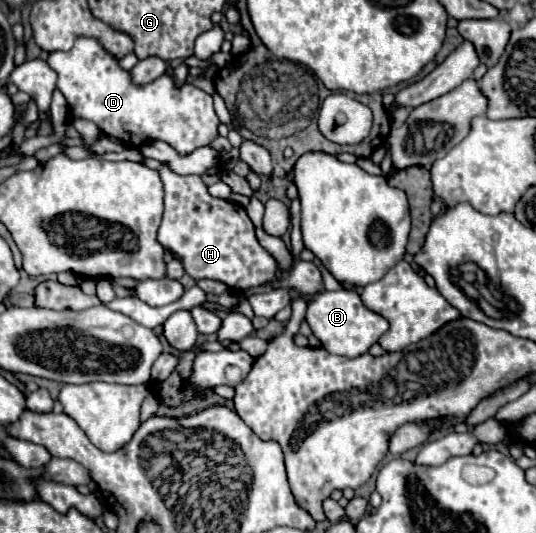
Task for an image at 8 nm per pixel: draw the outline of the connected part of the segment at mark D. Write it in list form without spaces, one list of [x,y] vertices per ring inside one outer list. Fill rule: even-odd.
[[[77,38],[69,52],[51,52],[47,64],[59,76],[57,88],[69,100],[71,116],[95,122],[103,134],[121,140],[129,148],[143,148],[153,140],[163,140],[179,154],[189,154],[195,148],[209,146],[219,136],[219,118],[211,94],[187,82],[179,86],[173,74],[167,72],[149,84],[137,86],[131,72],[123,70],[119,60],[97,38]]]

